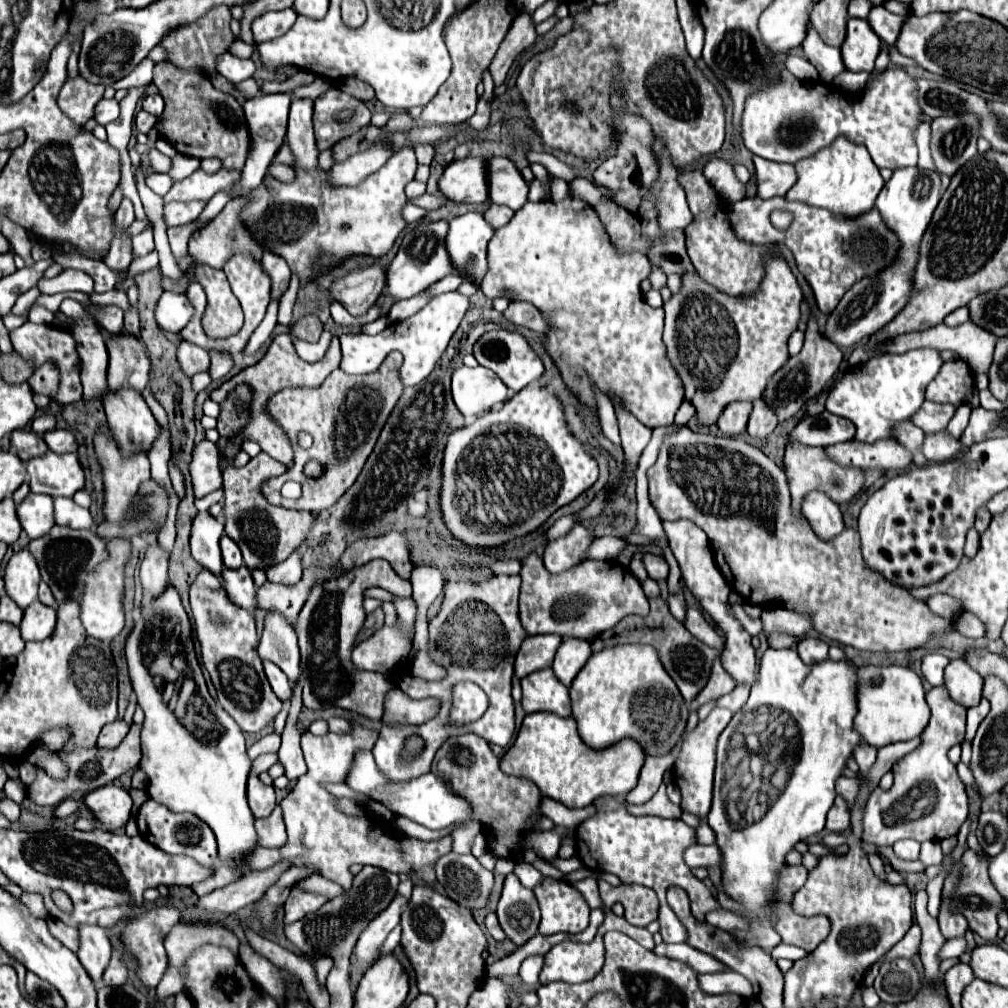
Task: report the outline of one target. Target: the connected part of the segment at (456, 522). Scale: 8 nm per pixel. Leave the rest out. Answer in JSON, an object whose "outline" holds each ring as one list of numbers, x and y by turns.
{"outline":[[529,383,527,387,523,387,513,399,509,399,505,403,505,407,501,411,493,411,493,413,487,413,483,417,479,417,473,425,467,425,467,427,461,427,457,431,453,431,449,435,449,441,447,441,447,447,445,447,445,459,443,459,443,489,441,489,441,509,443,509,443,517,445,517,445,523,447,527,451,529,451,533,455,537,459,537,463,543,471,545,471,547,495,547,495,545,501,545,501,543,507,543,519,535,525,535,533,529,537,529,539,525,543,525,549,515,553,511,557,511,559,507,571,503,575,497,579,497,585,489,589,489,599,477,599,465,597,461,587,453,587,449,583,447,583,443,573,435,567,419,565,419,565,411,563,411,563,405,561,401,557,399,557,395,553,391,549,391,545,385,541,383]]}

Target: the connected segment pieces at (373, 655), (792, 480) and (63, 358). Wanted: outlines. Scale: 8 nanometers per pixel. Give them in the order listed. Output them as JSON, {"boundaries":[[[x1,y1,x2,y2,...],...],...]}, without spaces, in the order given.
{"boundaries":[[[393,597,393,605,395,605,395,609,397,609,397,613,399,613,397,625,379,629,377,633,373,633,369,639,361,641,361,643,353,649,353,663,355,663,359,669,375,671,375,673,393,673,395,669,399,669,399,667,405,665,407,655,409,655,409,651,411,651,411,643,413,643,411,631,413,631,413,627,415,627,417,603,415,603,413,597,409,597,409,599,405,599,405,597]],[[791,445,785,449,783,455,783,471,787,475,789,491,791,491,791,507,799,515,801,503,809,491,821,491,829,495,837,505,849,503,865,485,865,473,857,467,841,467,839,463,833,463,829,455,825,455,825,449,821,447,803,447,803,445]],[[24,323,15,331,9,331,11,341,15,341,17,353,25,361,33,361,33,367,41,367,43,363,53,363,59,369,59,389,53,395,53,401,59,405,71,405,81,401,83,389,79,379,79,355,77,355,77,341,73,339,73,333,69,329,57,327,57,325,37,325,37,323]]]}

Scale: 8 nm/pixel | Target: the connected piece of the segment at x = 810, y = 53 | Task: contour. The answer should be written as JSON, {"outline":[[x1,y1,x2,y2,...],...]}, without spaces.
{"outline":[[809,27,807,39,803,43,803,51,805,51,807,59,819,71,819,81,823,81,827,85,831,85,833,79,845,71,845,65,843,65,843,59,841,59,841,51,837,47,825,45,819,39,819,35,815,33,813,27]]}

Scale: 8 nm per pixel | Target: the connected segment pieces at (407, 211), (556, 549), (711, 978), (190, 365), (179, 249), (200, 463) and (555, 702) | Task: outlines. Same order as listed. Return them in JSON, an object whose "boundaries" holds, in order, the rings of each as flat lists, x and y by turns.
{"boundaries":[[[407,203,407,205,405,205,405,209,403,209,401,213,403,213,403,217,407,219,407,223,417,223,417,221,425,215,425,209,415,207,413,203]],[[577,523,573,529,557,539,551,539,543,551,543,563,549,573,565,573,581,561,587,561,587,549,591,547,595,533,585,525]],[[721,971,721,973,709,973,709,975,699,975,699,987,705,993,737,993,747,1000,753,998,752,985,743,975,735,971]],[[181,341,177,349,177,359,187,377,193,377,195,373,209,369,209,353,189,341]],[[191,221,191,223,185,223,185,225,179,225,179,227,169,227,167,229,167,235,169,235,169,243,171,243,171,251,175,255,175,261,181,261,185,255,187,255,187,243,191,239,191,235,205,227,207,223,205,221]],[[203,439,193,449,193,461,191,461,191,477,193,477,193,491,195,497,201,499,207,493,223,487,223,473,219,469,219,449,215,443]],[[541,669,521,679,525,713,551,711,559,717,571,715,569,689,555,677,553,669]]]}

